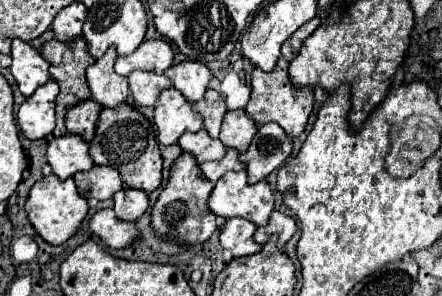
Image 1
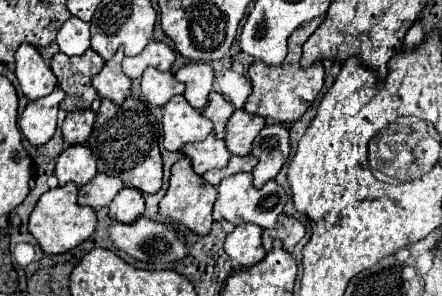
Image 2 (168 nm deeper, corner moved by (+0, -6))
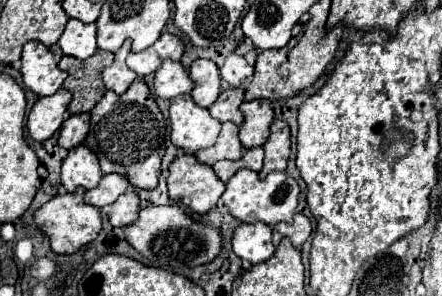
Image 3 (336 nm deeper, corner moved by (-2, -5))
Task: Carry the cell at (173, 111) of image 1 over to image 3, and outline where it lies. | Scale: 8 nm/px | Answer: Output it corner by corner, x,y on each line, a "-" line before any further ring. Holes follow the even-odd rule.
179,95
169,107
171,143
187,153
211,147
219,135
221,123
207,109
195,105
191,95

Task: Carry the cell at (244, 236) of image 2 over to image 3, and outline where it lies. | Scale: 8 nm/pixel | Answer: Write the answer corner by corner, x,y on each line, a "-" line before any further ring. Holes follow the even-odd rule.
241,223
233,233
231,247
239,259
249,261
251,265
263,263
275,253
271,243
271,227
265,223

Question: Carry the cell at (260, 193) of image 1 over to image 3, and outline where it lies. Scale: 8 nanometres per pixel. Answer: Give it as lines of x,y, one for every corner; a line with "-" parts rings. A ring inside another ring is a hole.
241,169
227,181
227,189
225,189
221,201
229,209
229,213
235,219
239,219
241,223
261,221
267,225
275,225
279,221
283,221
283,223
293,221
297,197
299,197
299,185
287,173
271,173
267,179
259,179
259,175
255,171

